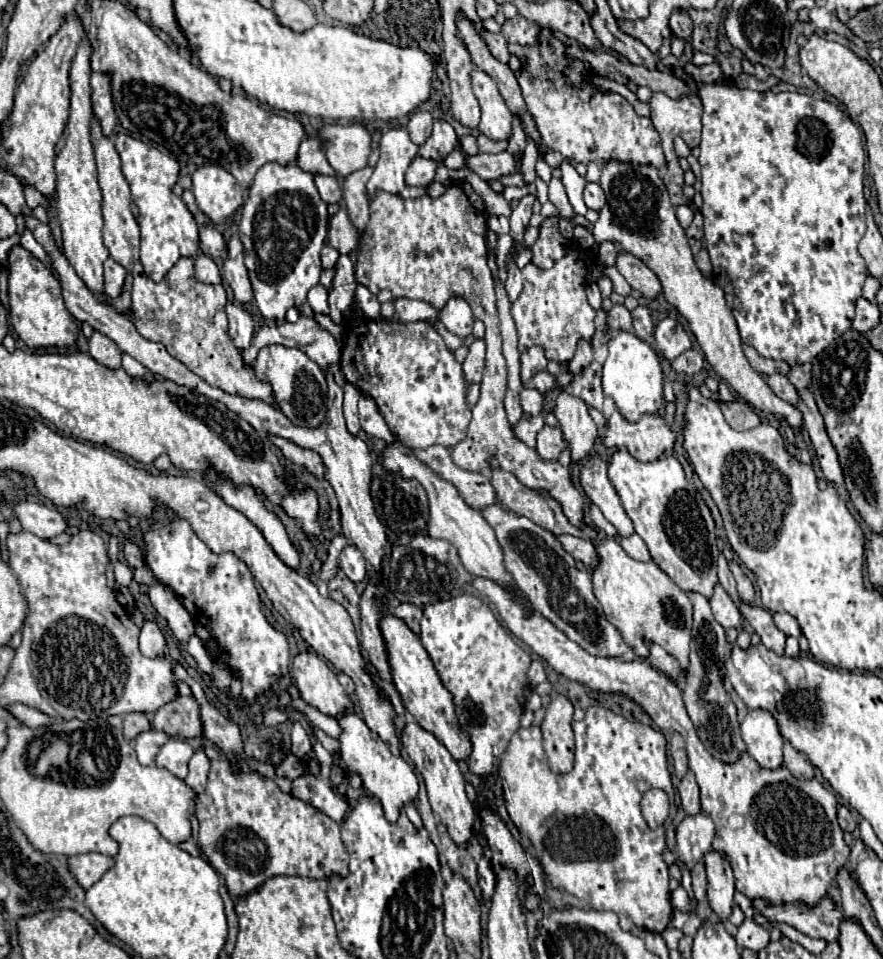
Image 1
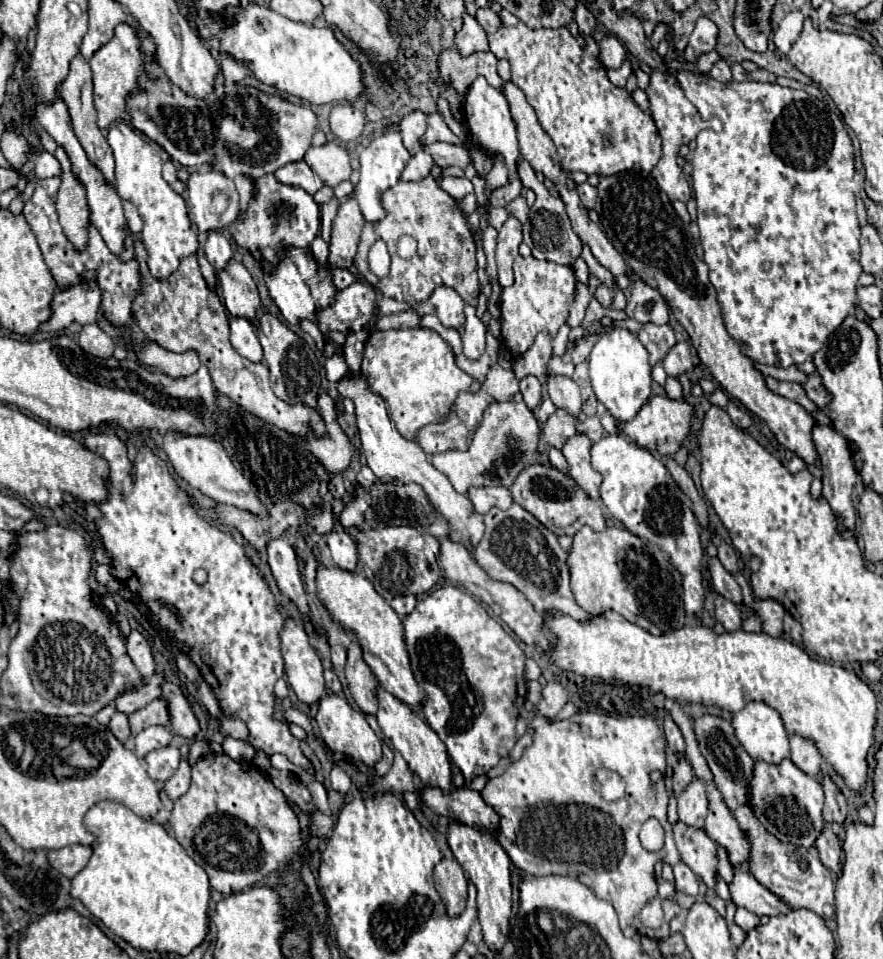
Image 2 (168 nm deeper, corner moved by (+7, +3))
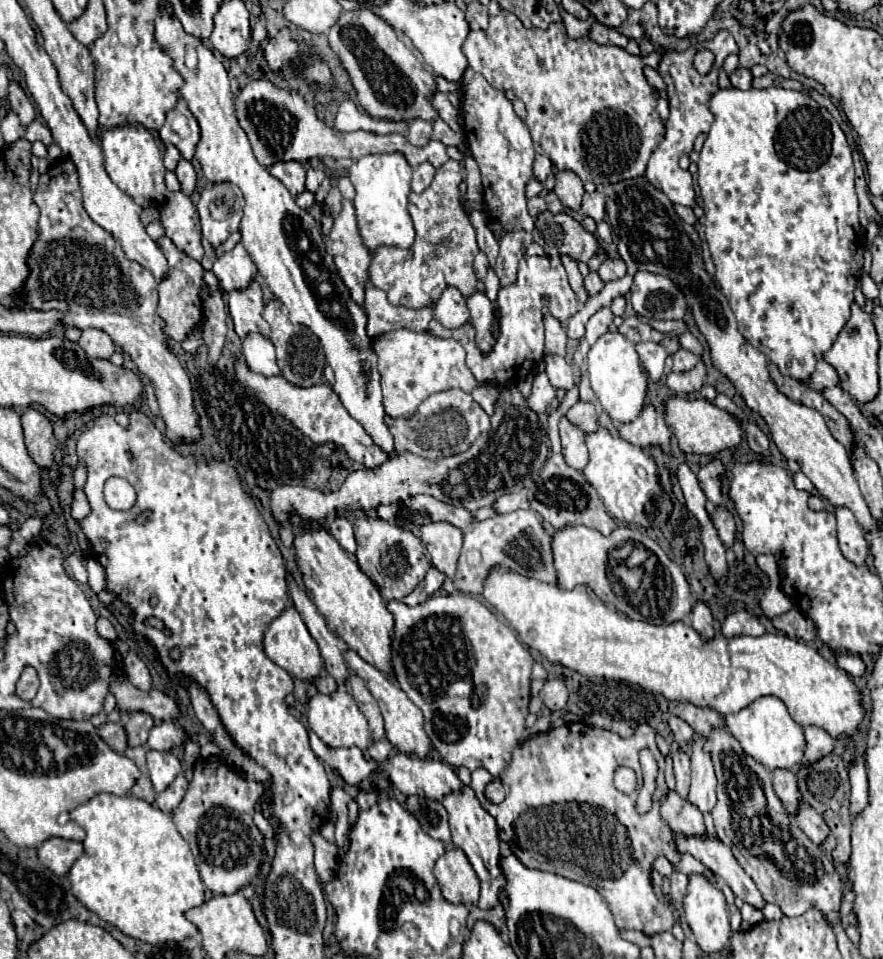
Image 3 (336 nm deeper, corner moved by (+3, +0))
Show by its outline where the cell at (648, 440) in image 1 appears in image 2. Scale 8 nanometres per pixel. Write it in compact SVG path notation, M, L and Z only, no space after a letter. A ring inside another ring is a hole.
M653 396L647 404L643 404L639 414L631 422L621 424L621 432L629 440L647 448L655 456L673 456L681 448L683 440L687 438L693 416L695 416L695 406L689 404L687 400L683 400L683 398L671 400L667 396Z

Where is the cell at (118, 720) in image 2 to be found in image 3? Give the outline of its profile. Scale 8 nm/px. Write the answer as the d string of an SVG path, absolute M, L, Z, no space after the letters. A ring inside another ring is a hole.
M105 723L105 725L101 725L99 735L103 735L103 739L107 739L107 743L111 743L111 747L115 747L115 751L125 753L125 749L127 749L127 733L125 733L125 727L121 723Z

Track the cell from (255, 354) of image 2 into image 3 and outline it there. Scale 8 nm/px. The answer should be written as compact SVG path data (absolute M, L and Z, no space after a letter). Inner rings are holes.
M247 333L241 343L243 343L243 357L251 371L267 377L279 375L279 367L275 363L275 347L267 337L259 333Z

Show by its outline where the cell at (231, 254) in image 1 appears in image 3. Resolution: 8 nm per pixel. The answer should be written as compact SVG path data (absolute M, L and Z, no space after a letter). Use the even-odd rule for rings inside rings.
M251 281L247 289L229 291L229 313L233 317L235 333L239 337L257 331L263 337L269 337L269 327L263 321L263 291L257 281Z

